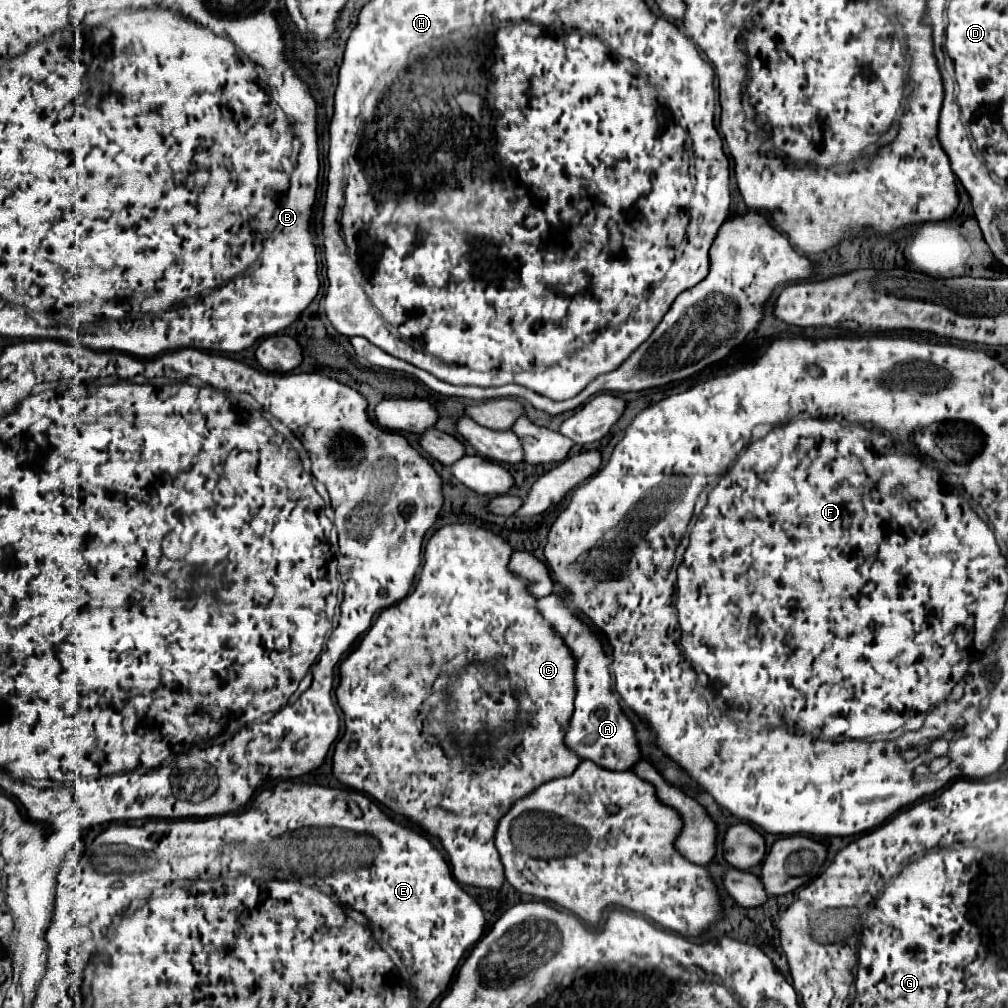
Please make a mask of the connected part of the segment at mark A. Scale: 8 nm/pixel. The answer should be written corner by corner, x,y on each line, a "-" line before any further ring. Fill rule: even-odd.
547,595
539,599
537,609
543,617
559,631
569,649
577,659
577,697
575,697
575,713
567,727
565,743
581,757
589,759
611,771
629,771
635,763
641,761
641,749
635,737
633,723
627,719
623,709
619,707
619,699
611,689
611,673
609,673
609,657
603,651
601,635
593,631
587,623
583,623
577,613
563,601
559,595

